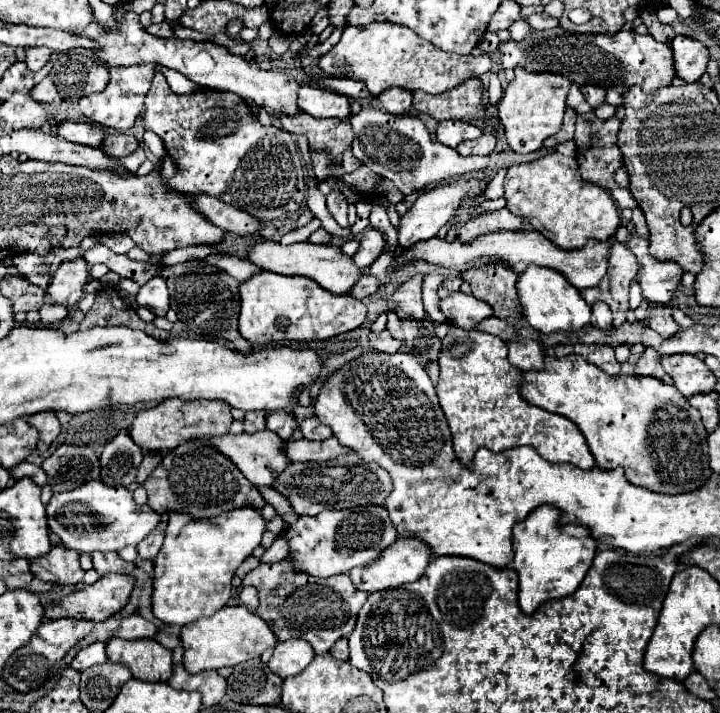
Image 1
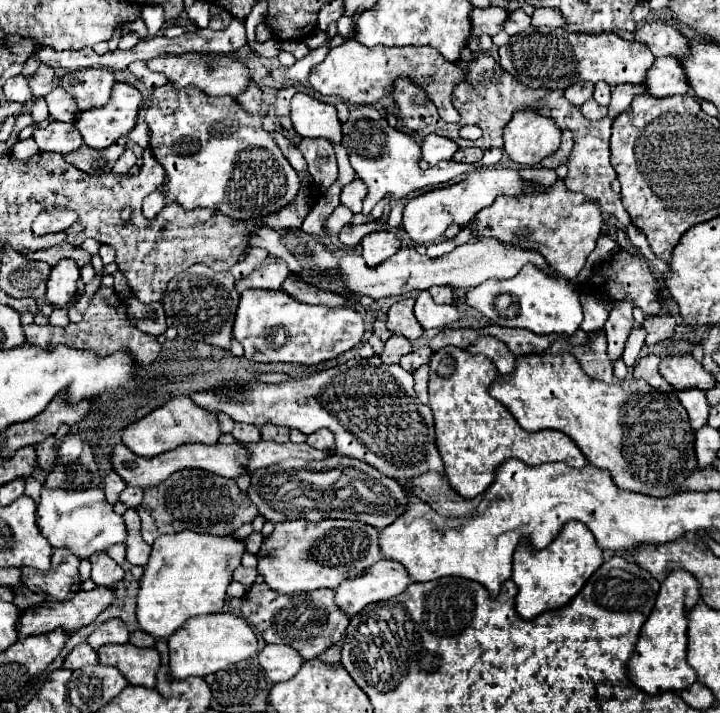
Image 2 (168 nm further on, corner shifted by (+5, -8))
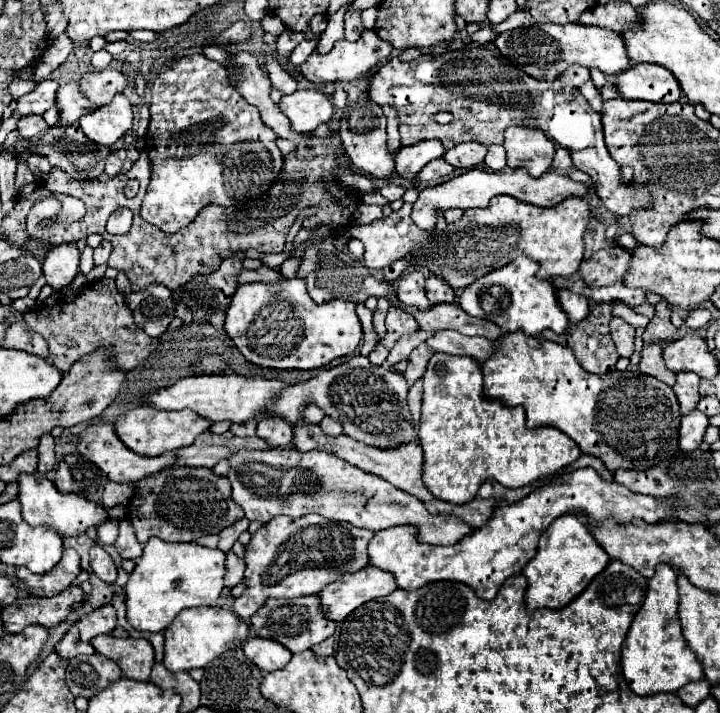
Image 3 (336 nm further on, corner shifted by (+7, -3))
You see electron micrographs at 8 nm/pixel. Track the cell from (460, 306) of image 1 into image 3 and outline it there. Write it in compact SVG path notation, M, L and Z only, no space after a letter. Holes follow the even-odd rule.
M413 271L409 275L405 275L401 281L399 281L399 287L397 287L397 299L403 303L403 305L413 305L421 311L425 309L431 309L433 303L425 297L425 277L421 271Z

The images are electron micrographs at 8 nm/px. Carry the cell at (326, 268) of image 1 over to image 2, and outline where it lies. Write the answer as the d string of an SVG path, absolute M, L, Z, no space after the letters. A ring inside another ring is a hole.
M487 238L487 240L463 244L463 246L455 248L451 254L445 254L443 258L437 258L437 260L433 260L425 254L421 256L415 248L403 246L395 256L387 258L377 268L365 266L365 260L359 254L345 254L341 258L339 276L347 284L349 292L353 292L357 296L371 296L377 300L377 298L387 298L387 296L403 296L403 294L409 294L411 290L429 290L431 286L453 286L459 290L469 290L489 278L499 278L499 280L513 278L525 264L535 264L537 268L541 268L549 274L555 274L547 266L545 258L539 252L519 250L513 246L505 248L505 244L501 244L493 238Z

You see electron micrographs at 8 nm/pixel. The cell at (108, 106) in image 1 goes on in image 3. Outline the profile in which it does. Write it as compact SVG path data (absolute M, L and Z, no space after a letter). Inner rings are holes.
M117 93L111 103L83 115L79 127L93 143L113 147L133 127L133 105L125 93Z

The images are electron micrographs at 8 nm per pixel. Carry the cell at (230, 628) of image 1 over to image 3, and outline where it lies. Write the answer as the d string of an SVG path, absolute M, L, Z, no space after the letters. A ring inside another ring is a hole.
M191 607L183 609L175 621L163 631L165 637L165 667L173 673L205 667L231 645L243 645L249 637L249 625L233 611L221 607Z

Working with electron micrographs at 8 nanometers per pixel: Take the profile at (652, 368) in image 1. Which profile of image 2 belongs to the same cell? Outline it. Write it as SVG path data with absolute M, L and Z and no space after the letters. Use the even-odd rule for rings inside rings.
M647 354L643 356L635 368L633 368L633 376L635 378L641 378L641 380L647 380L651 386L659 388L659 390L669 390L669 384L665 382L665 378L659 374L659 362L661 358L657 354Z

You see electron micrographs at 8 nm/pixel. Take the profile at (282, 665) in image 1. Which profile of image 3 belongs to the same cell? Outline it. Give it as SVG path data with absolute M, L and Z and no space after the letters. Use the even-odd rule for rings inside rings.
M253 637L243 645L245 655L263 671L263 673L271 673L277 669L283 669L289 661L291 661L291 651L285 649L283 645L279 645L277 641L271 639L259 639Z

